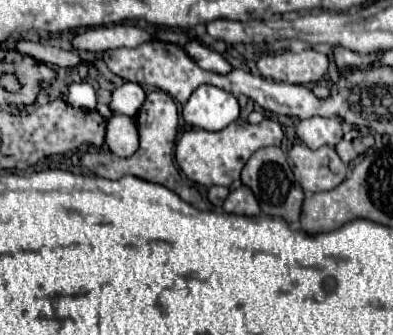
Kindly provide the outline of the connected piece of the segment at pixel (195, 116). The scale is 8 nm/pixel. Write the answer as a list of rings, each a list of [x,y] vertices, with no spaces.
[[[201,85],[183,105],[183,119],[205,131],[221,131],[239,119],[239,101],[233,93],[213,85]]]

